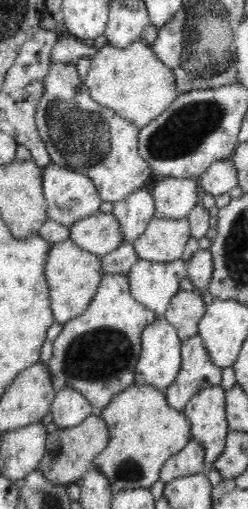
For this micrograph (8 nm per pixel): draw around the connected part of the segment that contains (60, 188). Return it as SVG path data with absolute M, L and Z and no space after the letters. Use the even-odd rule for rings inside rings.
M54 164L44 167L42 190L47 204L47 218L67 227L72 227L76 221L82 221L84 217L92 216L100 210L100 204L103 203L89 177Z

